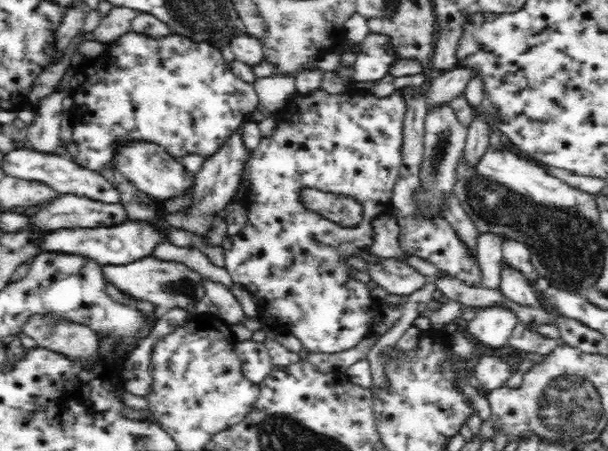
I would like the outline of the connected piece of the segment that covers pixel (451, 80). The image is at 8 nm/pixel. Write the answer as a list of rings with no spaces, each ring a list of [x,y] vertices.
[[[459,63],[452,69],[445,70],[432,80],[432,89],[426,94],[428,108],[443,103],[451,104],[455,99],[463,98],[468,81],[474,76],[474,68]]]

